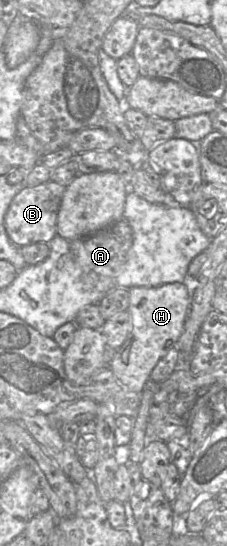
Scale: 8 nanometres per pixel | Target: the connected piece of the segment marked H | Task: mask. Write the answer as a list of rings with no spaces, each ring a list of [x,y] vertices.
[[[185,282],[166,283],[156,287],[130,288],[128,311],[132,317],[132,331],[124,344],[115,351],[115,355],[109,364],[109,368],[113,371],[120,383],[125,385],[130,391],[142,393],[144,385],[150,379],[150,374],[158,361],[171,348],[177,347],[189,310],[190,290],[189,285]]]

